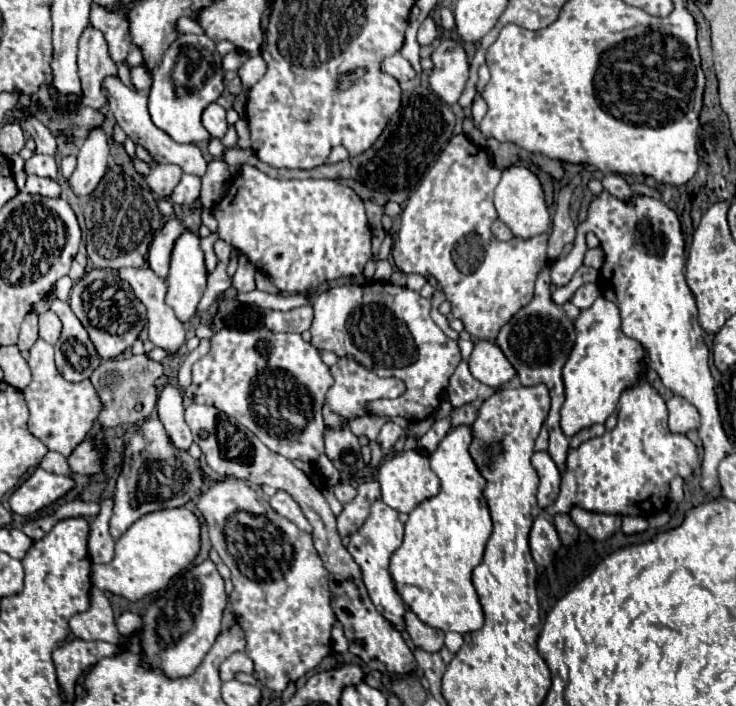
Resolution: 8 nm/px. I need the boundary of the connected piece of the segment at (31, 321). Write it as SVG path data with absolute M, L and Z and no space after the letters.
M29 312L23 320L23 326L21 326L21 334L19 334L19 342L17 342L17 348L27 354L31 350L31 346L37 342L39 338L39 328L37 328L37 312Z

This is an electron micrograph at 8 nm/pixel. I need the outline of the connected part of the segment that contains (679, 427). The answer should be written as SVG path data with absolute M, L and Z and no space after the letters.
M673 396L667 400L669 410L669 430L677 434L685 434L687 430L695 430L701 424L701 416L693 404L689 404L681 396Z

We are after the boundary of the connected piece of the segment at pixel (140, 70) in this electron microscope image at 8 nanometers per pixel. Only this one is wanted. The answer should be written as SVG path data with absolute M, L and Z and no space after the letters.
M145 62L131 68L131 80L133 80L133 86L151 86L153 78L151 78L151 72Z

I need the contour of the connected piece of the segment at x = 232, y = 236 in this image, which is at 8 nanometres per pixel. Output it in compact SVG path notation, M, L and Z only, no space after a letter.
M245 166L237 176L233 176L227 194L213 208L213 216L219 222L219 238L241 250L281 292L309 292L327 280L361 276L363 266L371 260L371 228L363 200L353 188L337 180L277 180L253 166Z

